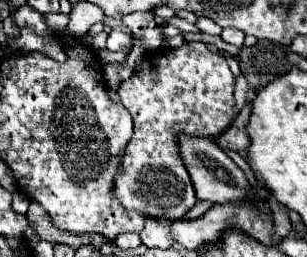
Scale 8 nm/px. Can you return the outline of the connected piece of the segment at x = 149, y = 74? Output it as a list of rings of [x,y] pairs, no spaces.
[[[188,42],[174,50],[162,52],[148,52],[144,58],[142,68],[128,80],[122,82],[118,96],[126,110],[132,114],[134,120],[134,136],[126,146],[124,158],[118,166],[118,174],[114,176],[114,198],[122,202],[126,210],[144,212],[150,218],[168,218],[180,220],[194,204],[194,188],[190,176],[184,168],[180,158],[176,136],[178,132],[186,132],[192,136],[218,136],[232,124],[234,118],[234,76],[228,68],[228,62],[222,54],[214,54],[204,42]]]

